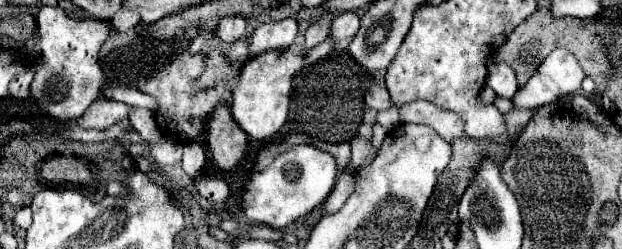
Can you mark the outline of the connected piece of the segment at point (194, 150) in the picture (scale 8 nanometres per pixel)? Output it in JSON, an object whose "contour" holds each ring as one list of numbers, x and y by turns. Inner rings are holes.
{"contour":[[186,143,184,145,184,159,182,159,182,169,190,175,196,177,206,163,206,153,204,147,198,143]]}

